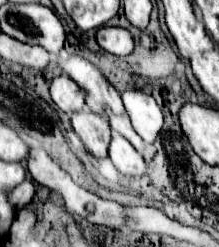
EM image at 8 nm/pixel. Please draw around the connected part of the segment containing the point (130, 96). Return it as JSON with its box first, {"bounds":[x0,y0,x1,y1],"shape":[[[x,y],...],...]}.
{"bounds":[121,89,163,143],"shape":[[[137,89],[123,91],[121,99],[125,105],[125,111],[131,117],[135,131],[143,137],[145,143],[153,143],[163,125],[163,113],[155,103],[155,99],[149,93],[137,91]]]}

